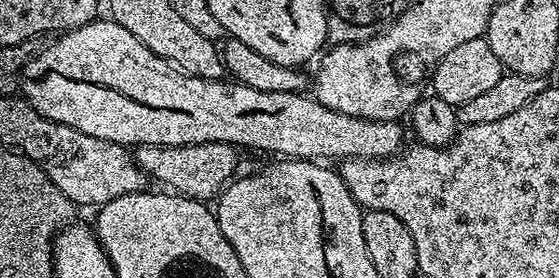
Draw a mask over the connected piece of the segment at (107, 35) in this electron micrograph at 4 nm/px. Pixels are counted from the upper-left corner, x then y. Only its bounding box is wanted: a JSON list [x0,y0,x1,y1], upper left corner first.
[22,17,405,161]

